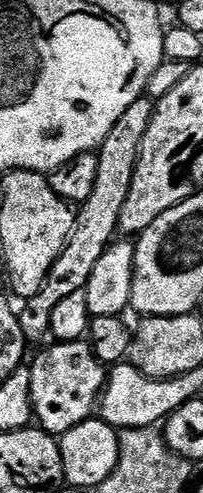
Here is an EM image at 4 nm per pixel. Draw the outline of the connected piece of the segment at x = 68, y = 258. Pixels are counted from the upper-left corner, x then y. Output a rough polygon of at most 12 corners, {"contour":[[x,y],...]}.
{"contour":[[141,98],[97,150],[93,194],[45,286],[22,305],[28,342],[84,291],[119,232],[156,101]]}

